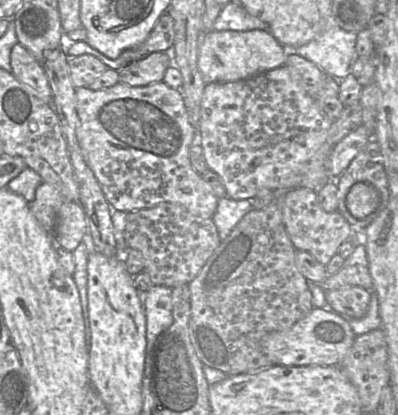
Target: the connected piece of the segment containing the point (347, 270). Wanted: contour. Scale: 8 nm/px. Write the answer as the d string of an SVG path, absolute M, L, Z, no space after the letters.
M357 243L352 254L344 260L342 268L328 275L318 285L323 290L334 290L346 286L360 286L373 290L373 280L369 272L366 249Z

